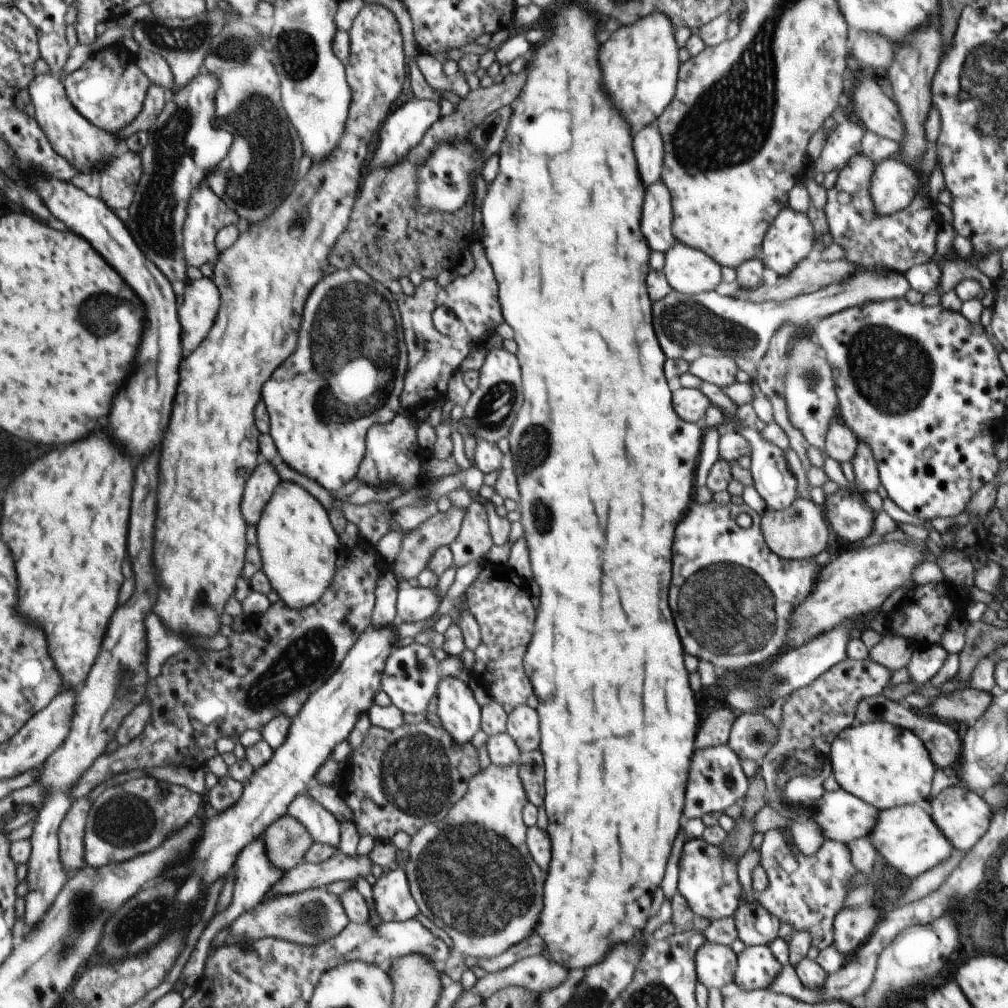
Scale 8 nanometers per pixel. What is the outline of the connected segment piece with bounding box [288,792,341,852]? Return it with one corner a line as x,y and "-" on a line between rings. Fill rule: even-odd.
307,792
299,794
291,803
288,814
297,817
313,835
317,843
335,847
338,852
341,842
340,820

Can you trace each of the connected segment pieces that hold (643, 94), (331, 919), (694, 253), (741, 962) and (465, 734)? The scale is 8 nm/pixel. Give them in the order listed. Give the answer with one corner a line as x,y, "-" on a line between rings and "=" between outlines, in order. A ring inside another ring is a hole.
655,11
623,25
603,42
603,80
607,80
607,92
611,92
611,100
627,112
627,120
631,120
635,132
645,124
655,123
674,98
677,64
672,22
664,12
=
317,887
297,894
275,895
258,904
253,910
244,912
230,926
228,940
275,937
306,947
316,947
340,935
349,923
350,918
340,896
333,894
326,887
=
675,242
663,255
661,272
667,284
677,292
698,295
713,291
721,281
721,266
699,249
=
749,945
737,953
734,983
740,990
767,989
781,970
767,945
=
442,677
436,688
436,714
442,727
456,743
464,743
479,730
479,706
473,700
473,691
459,678

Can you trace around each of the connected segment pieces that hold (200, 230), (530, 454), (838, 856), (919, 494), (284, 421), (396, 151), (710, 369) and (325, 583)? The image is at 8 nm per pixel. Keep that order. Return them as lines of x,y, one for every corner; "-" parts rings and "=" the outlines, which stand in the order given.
204,183
198,191
194,191
190,201
190,214
184,227
184,251
188,266
199,267
207,262
215,265
221,255
216,243
219,231
226,226
237,224
239,220
241,220
239,213
235,212
235,209
232,209
209,184
=
563,4
554,10
550,22
551,34
541,42
531,42
532,47
526,56
523,86
509,104
509,122
496,152
498,172
487,183
480,204
483,230
479,241
498,281
502,316
512,328
513,340
517,345
515,356
520,364
524,401
509,429
507,440
520,492
517,503
522,537
527,542
532,577
539,587
538,616
534,620
532,637
522,663
538,700
535,710
539,716
540,736
543,730
543,744
540,742
538,748
544,768
543,806
549,820
547,832
551,832
551,844
555,844
555,856
551,856
551,872
547,872
547,888
543,888
543,916
539,916
539,924
535,924
533,932
543,940
541,954
546,960
571,970
601,962
611,946
631,942
635,933
645,926
651,894
663,878
671,844
679,830
681,810
684,810
691,767
689,758
693,756
693,736
698,732
699,718
687,684
687,672
683,668
683,648
667,608
667,588
671,580
673,530
679,516
687,510
691,498
693,468
699,454
701,430
695,423
679,420
671,410
669,388
661,370
665,356
659,350
651,328
651,302
645,292
649,248
639,232
643,184
639,182
635,168
629,126
601,88
595,20
585,8
577,4
=
788,828
771,829
761,835
761,844
758,849
759,862
768,878
767,886
755,894
755,900
774,916
780,923
791,926
794,931
807,931
810,936
810,945
818,951
824,950
832,944
832,920
842,910
845,895
852,879
857,874
850,861
850,852
846,844
825,839
815,854
803,856
794,845
=
904,298
895,300
865,303
860,307
843,309
838,313
820,318
813,328
818,343
825,352
829,364
835,366
835,392
839,404
840,422
851,430
856,439
864,442
871,449
878,470
878,477
886,496
890,498
903,512
917,516
921,520
954,517
964,511
967,501
995,476
997,460
993,456
993,446
997,434
1003,436
1003,416
1005,416
1005,396
1007,396
1007,378
1002,368
999,368
998,354
989,342
986,331
978,324
971,324
959,312
944,309
940,304
925,308
920,304
912,305
=
357,265
345,270
338,269
334,273
329,273
319,283
319,288
315,288
315,292
311,294
311,304
307,304
307,316
303,318
303,340
299,340
299,352
295,352
295,356
291,356
291,360
287,360
287,364
283,364
283,368
279,368
279,372
275,372
275,376
271,376
271,380
263,388
263,400
265,400
265,404
269,408
269,414
271,414
270,436
275,442
277,452
279,452
279,459
292,466
297,472
314,478
317,483
323,485
329,492
342,492
343,486
349,480
355,478
366,452
366,436
369,428
375,423
386,427
386,424
390,423
391,419
401,411
398,398
404,386
408,352
402,335
402,324
397,323
396,320
396,308
396,296
389,292
386,285
375,281
371,275
368,275
361,269
361,266
=
417,100
398,105
395,112
392,112
383,123
379,135
379,148
375,148
375,158
371,160
373,168
385,165
389,166
394,162
400,161
410,150
417,146
422,136
439,120
439,102
436,100
=
700,356
688,363
688,372
700,381
705,381
719,388
735,382
737,366
733,357
=
281,481
256,526
257,545
262,556
262,570
267,573
275,591
291,608
304,609
315,605
330,589
338,571
341,540
331,522
326,505
313,496
303,485

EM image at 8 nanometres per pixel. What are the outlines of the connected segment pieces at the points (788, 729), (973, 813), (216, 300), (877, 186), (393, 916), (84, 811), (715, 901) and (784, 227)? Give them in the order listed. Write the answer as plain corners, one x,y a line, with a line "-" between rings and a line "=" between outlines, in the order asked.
847,658
841,663
834,664
825,674
818,676
807,687
798,688
781,707
781,724
777,727
776,743
769,749
761,760
758,774
764,780
764,795
766,804
775,809
788,821
804,821
810,818
811,805
825,792
821,783
831,773
828,762
828,752
831,741
844,728
855,723
854,710
857,703
865,697
878,695
889,682
890,670
881,664
867,658
862,661
852,661
=
947,786
942,788
934,798
927,801
931,806
930,816
934,823
955,849
963,852
969,851
971,846
986,834
985,830
987,830
987,824
990,824
989,816
992,815
992,812
987,803
973,791
963,790
961,786
=
203,277
186,284
183,302
178,307
183,320
183,356
191,356
215,326
221,308
221,294
213,279
=
897,157
876,164
870,196
878,215
897,212
907,206
918,188
918,176
=
394,865
370,887
373,906
381,922
413,919
419,912
411,896
406,874
=
87,797
75,800
60,828
60,853
67,872
85,868
85,835
92,803
=
702,837
683,843
678,868
677,892
686,898
689,908
695,914
711,922
731,917
741,905
742,890
737,881
736,862
727,859
720,848
704,841
=
790,207
779,211
778,216
773,220
773,224
762,239
762,252
759,255
762,265
773,270
779,277
789,275
796,267
795,264
801,263
803,258
807,256
807,252
811,250
813,229
806,214
796,213

